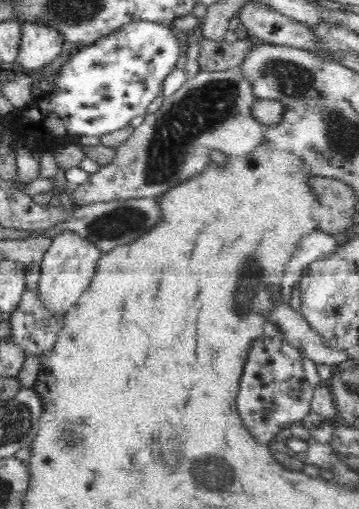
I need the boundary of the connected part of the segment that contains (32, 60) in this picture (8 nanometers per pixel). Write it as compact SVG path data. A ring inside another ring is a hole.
M21 22L23 34L21 34L21 44L16 61L23 67L25 74L38 75L46 66L49 66L61 52L63 52L63 42L60 32L46 24Z

